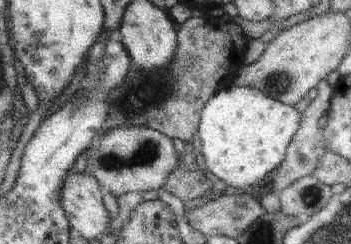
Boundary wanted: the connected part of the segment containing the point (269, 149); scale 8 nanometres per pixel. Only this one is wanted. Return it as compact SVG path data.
M228 85L219 89L202 108L198 124L199 138L203 158L206 158L208 172L223 180L226 186L249 188L255 186L273 172L285 158L287 147L301 122L300 107L292 107L267 96L263 89L255 85Z

